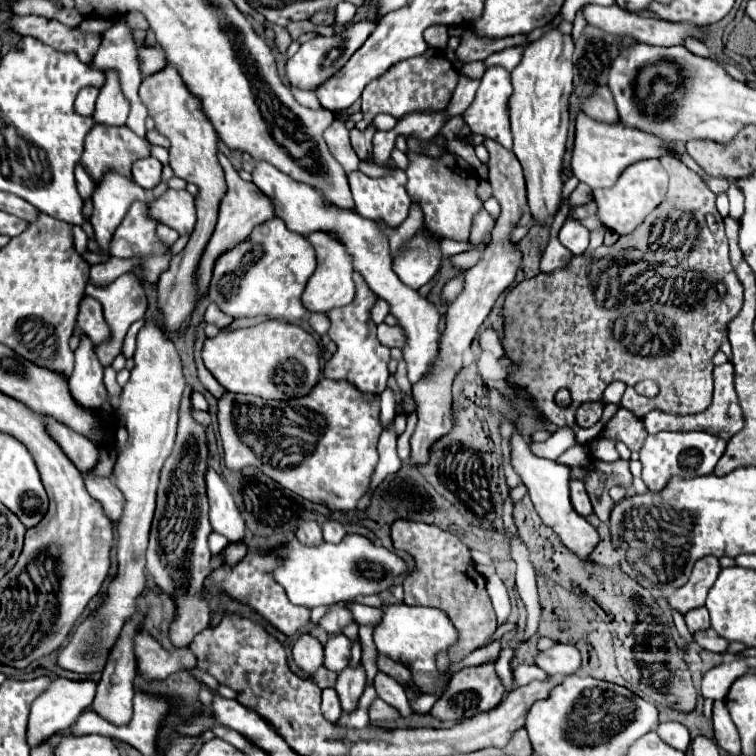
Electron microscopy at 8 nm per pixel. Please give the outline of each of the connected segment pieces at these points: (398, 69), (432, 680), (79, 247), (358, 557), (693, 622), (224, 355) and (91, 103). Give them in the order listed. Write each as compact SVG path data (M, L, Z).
M428 49L420 57L414 59L404 59L402 63L396 63L386 71L386 75L380 75L374 79L374 83L368 83L368 87L362 91L362 113L364 119L356 123L355 127L364 131L370 121L378 113L390 113L396 119L400 119L404 113L410 111L420 111L420 109L442 109L448 103L454 87L458 83L458 71L450 63L450 59L444 57L440 49Z
M406 603L388 605L384 609L382 623L374 629L374 643L382 655L390 655L390 659L398 659L398 663L406 663L410 673L414 675L414 683L424 695L436 695L440 699L442 693L448 691L448 673L438 671L436 657L442 651L448 651L458 641L458 629L450 623L450 617L432 607L408 607Z
M74 226L74 248L78 253L82 254L87 251L88 237L80 226Z
M346 535L346 539L342 539L342 543L338 545L322 543L320 547L308 547L302 545L298 539L292 539L286 545L278 545L278 551L284 557L284 567L278 567L274 571L274 579L286 589L288 599L294 605L336 605L360 595L380 595L394 587L396 577L408 573L408 563L402 557L394 555L386 547L374 545L364 535Z
M704 605L698 607L698 609L694 609L694 611L688 611L684 617L686 617L686 625L688 625L688 631L690 631L690 633L694 633L694 631L698 631L698 629L710 627L708 611L706 611Z
M264 321L230 333L220 331L214 339L206 339L202 359L224 389L262 399L300 399L320 379L320 347L316 337L300 325L286 321Z
M82 87L78 91L74 102L76 113L89 117L95 110L96 97L98 97L98 89L96 87Z

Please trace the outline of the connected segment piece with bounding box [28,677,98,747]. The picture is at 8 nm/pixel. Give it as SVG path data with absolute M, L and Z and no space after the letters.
M56 677L50 687L32 703L30 711L30 721L28 721L28 743L30 747L46 741L54 733L60 733L62 729L68 729L76 717L92 705L94 695L96 695L96 681L94 679L84 679L84 681L70 681L64 677Z

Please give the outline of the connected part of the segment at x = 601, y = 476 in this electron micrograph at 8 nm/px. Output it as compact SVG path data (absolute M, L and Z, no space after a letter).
M619 459L618 463L594 463L590 467L590 475L586 477L586 491L594 505L594 513L602 523L608 523L610 511L614 509L614 501L608 495L608 489L620 485L626 489L626 497L634 495L632 486L633 476L630 471L629 461Z

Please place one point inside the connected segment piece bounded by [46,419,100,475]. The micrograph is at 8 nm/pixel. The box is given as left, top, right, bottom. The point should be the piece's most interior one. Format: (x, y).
(84, 454)

